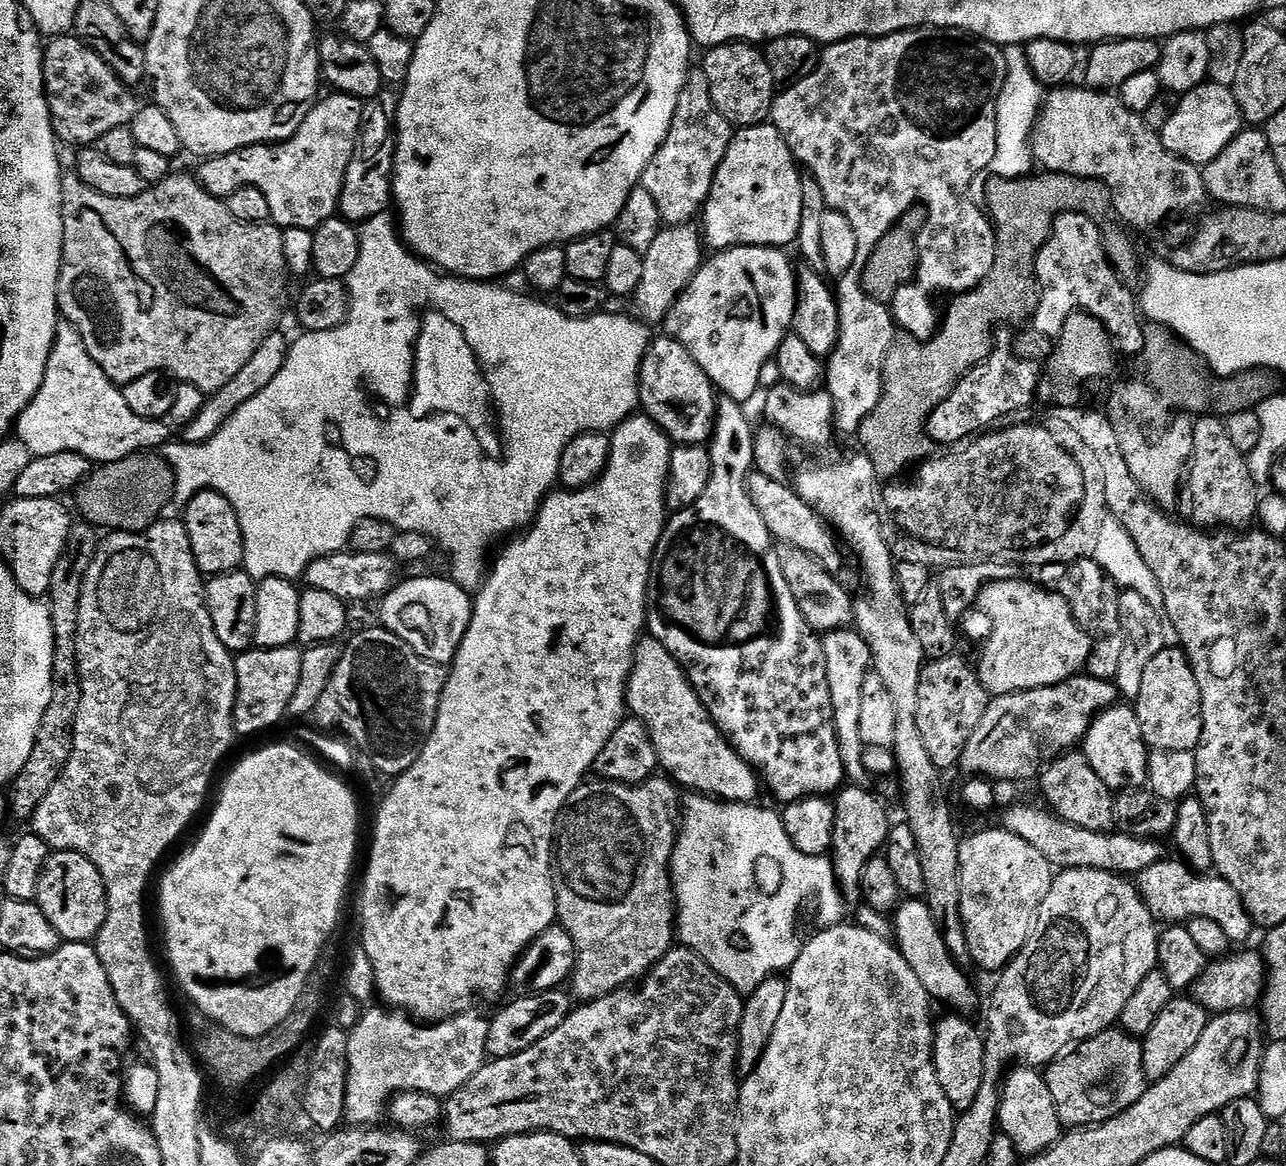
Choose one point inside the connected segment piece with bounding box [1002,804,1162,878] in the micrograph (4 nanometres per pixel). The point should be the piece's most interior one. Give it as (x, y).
(1064, 845)

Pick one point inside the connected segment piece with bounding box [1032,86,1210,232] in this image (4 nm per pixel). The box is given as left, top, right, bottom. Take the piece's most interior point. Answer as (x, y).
(1086, 132)

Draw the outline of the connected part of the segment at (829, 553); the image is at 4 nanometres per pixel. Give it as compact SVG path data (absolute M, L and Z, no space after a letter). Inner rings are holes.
M753 471L748 478L748 493L754 506L758 506L762 522L766 522L773 541L780 543L781 540L781 545L808 553L829 574L836 574L843 566L844 560L840 557L842 548L833 529L810 506L802 502L794 487L789 486L784 480L775 480L766 474Z

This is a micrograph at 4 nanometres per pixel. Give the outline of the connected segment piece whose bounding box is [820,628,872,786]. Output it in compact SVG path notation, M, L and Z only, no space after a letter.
M847 628L827 632L821 637L823 660L826 666L827 688L830 692L832 724L835 726L839 757L842 760L845 777L855 785L863 785L867 772L862 766L861 754L864 745L859 733L859 707L861 706L861 688L871 669L872 655L860 633Z

